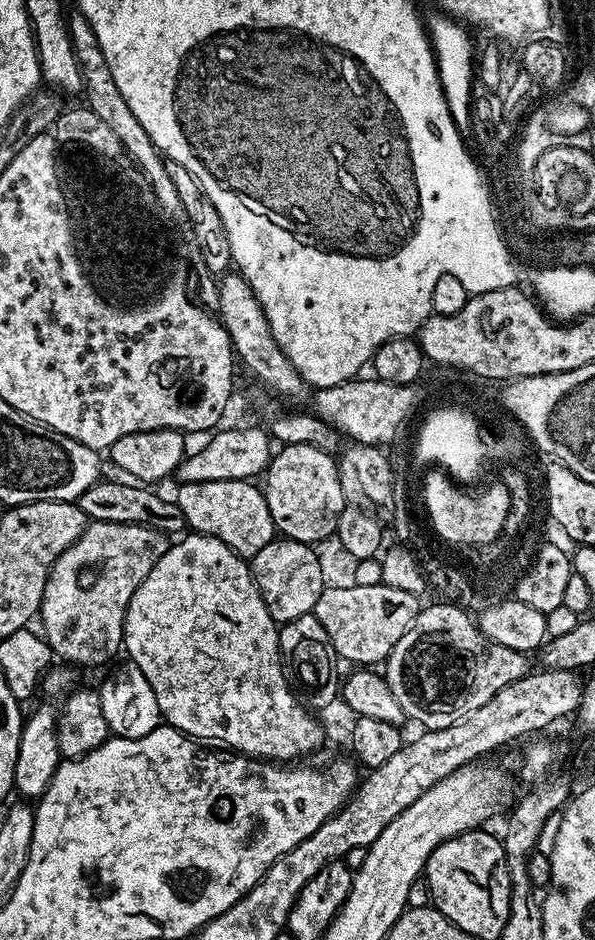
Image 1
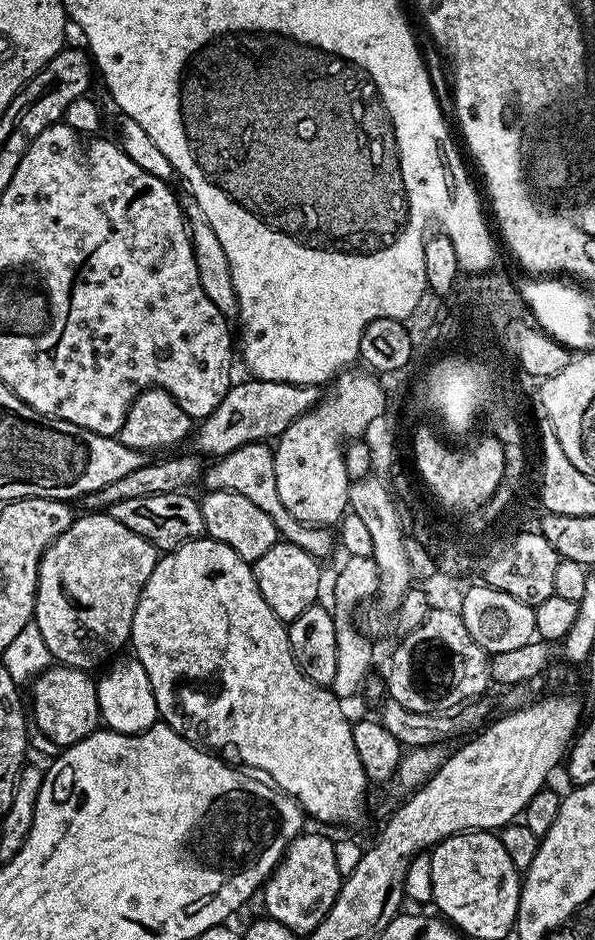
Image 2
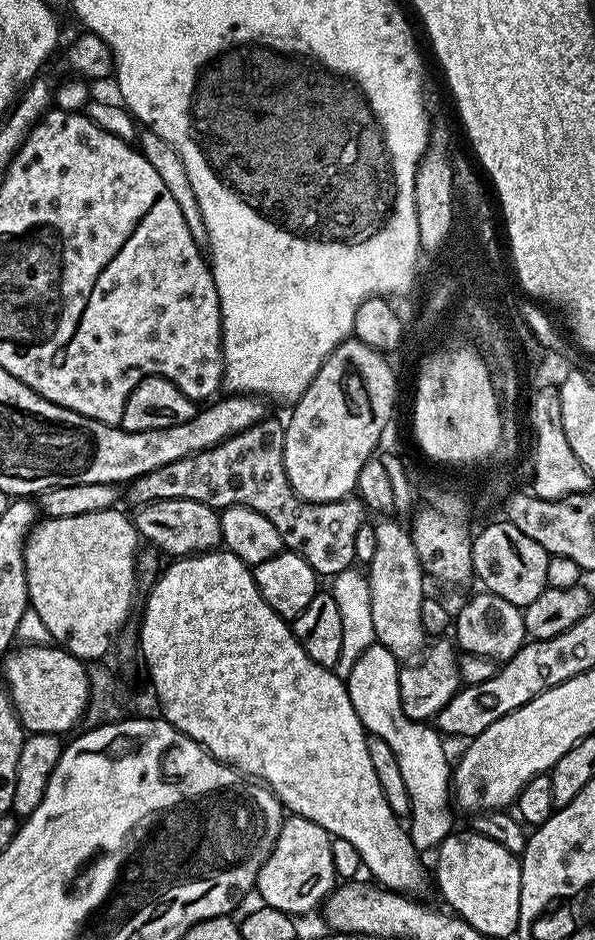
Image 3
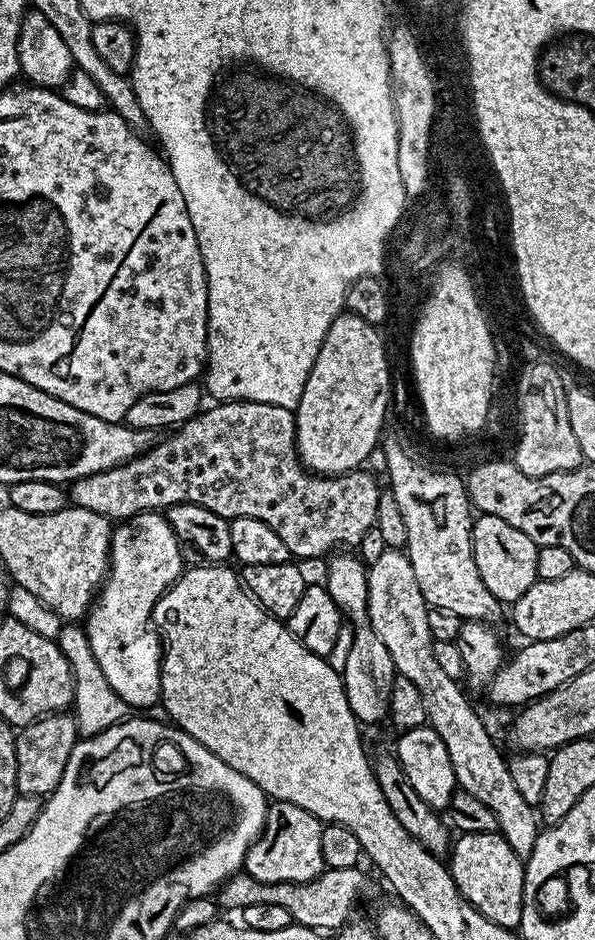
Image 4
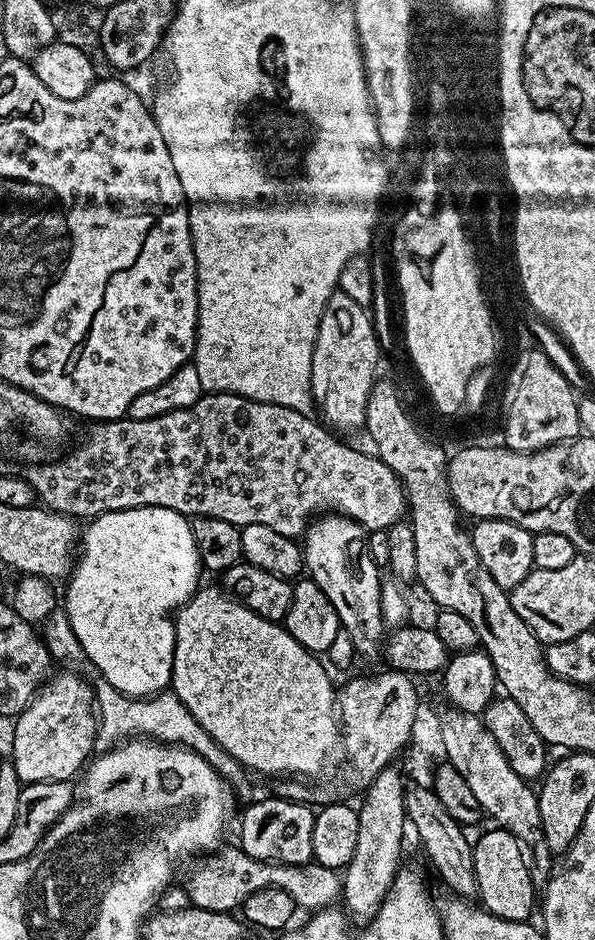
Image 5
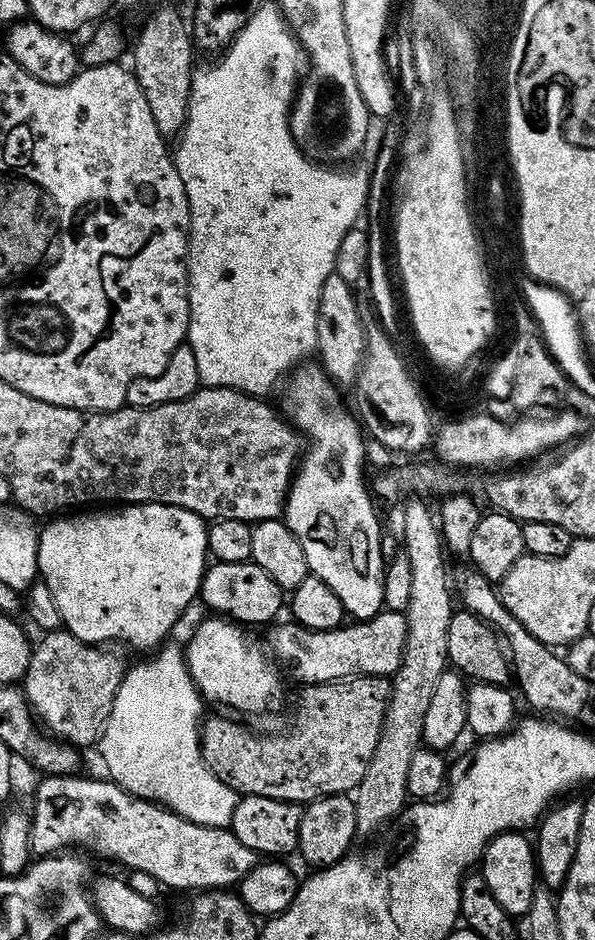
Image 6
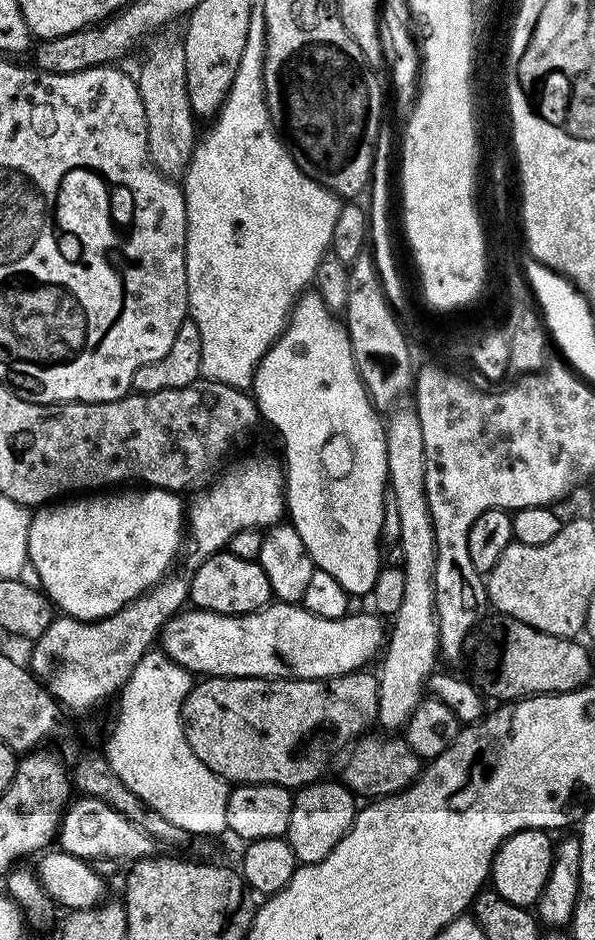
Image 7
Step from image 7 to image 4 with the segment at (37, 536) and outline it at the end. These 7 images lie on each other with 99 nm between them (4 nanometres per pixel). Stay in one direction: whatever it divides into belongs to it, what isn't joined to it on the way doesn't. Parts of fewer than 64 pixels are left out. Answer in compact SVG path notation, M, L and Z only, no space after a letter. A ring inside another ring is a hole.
M159 511L143 512L131 520L121 523L112 534L112 554L110 557L110 575L105 579L99 593L98 602L93 603L86 617L86 635L88 645L106 674L106 682L128 703L129 709L152 708L161 703L160 698L160 662L162 659L162 637L152 623L152 611L158 598L185 571L186 563L180 557L182 545L180 539L168 525L167 515Z

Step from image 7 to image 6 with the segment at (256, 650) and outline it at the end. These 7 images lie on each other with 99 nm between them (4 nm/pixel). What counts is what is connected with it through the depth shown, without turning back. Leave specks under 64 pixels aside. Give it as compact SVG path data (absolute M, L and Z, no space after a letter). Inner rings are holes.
M382 610L367 622L348 622L334 630L310 630L295 622L287 623L269 627L266 644L271 655L285 669L288 667L293 678L301 680L299 683L304 686L330 684L333 680L347 680L353 676L391 678L404 657L408 618L402 612Z

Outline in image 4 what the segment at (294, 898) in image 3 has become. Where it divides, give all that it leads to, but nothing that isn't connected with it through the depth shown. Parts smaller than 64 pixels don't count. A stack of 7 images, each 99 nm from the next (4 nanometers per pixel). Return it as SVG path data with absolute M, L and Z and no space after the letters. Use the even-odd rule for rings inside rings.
M281 800L269 803L268 813L264 815L264 828L246 854L243 871L263 884L308 884L318 879L326 870L322 858L323 829L322 821L302 810L302 806Z

